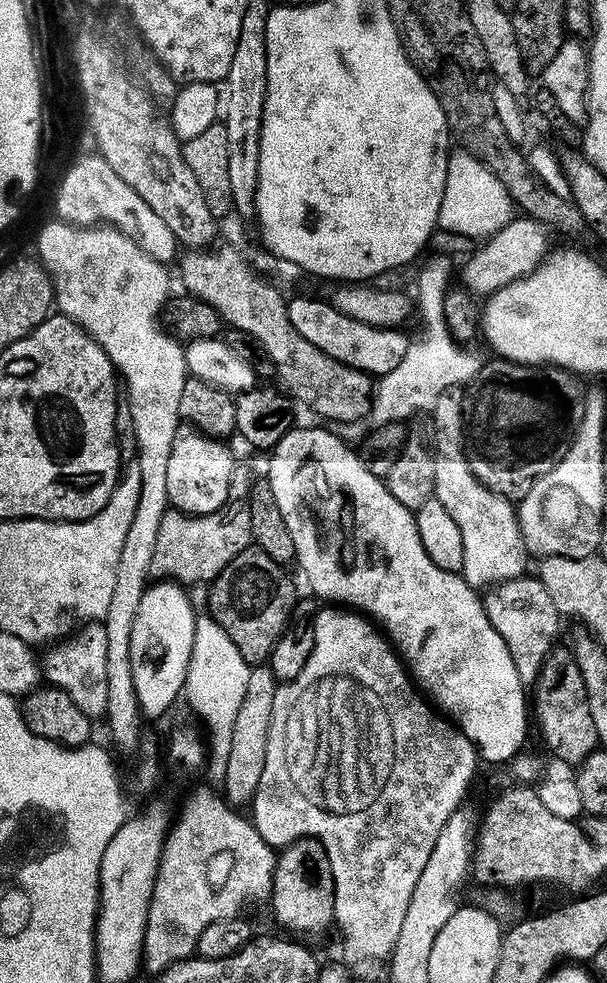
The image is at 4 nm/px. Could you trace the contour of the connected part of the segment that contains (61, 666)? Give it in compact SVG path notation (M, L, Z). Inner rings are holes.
M89 622L67 642L57 643L48 650L53 652L46 653L44 658L42 656L43 679L49 685L61 688L63 692L70 694L70 698L74 698L74 706L78 706L78 710L82 710L82 714L90 718L103 717L107 710L106 644L106 630L103 623Z

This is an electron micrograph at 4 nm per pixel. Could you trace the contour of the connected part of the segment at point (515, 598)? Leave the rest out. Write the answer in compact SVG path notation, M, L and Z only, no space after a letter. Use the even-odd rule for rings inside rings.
M525 574L491 585L483 593L482 599L494 630L502 634L502 642L506 642L510 658L514 658L514 670L518 670L518 678L526 686L535 685L546 658L559 641L556 639L560 636L562 617L554 606L554 598L550 598L546 586L535 575Z

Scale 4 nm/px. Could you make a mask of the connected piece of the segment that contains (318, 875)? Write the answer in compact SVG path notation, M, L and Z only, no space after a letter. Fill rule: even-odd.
M307 836L279 849L272 883L270 905L284 928L301 932L304 936L316 936L334 924L334 874L330 870L330 858L315 836Z

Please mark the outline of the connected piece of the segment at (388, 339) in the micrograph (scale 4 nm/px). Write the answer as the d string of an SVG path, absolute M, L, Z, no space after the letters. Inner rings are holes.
M304 296L291 297L288 300L288 313L290 323L306 342L318 346L322 354L330 354L338 362L350 366L359 372L366 372L373 378L379 378L390 374L402 358L406 358L409 337L403 336L403 331L395 328L375 328L366 326L362 322L354 322L354 318L346 318L338 310L334 310L327 299L307 300Z

